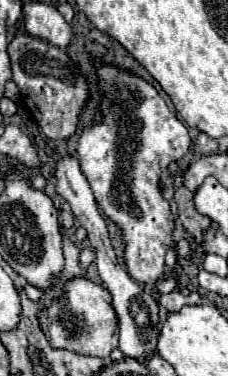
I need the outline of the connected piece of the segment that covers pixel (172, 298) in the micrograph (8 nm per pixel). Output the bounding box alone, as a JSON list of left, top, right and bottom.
[159,292,201,312]

